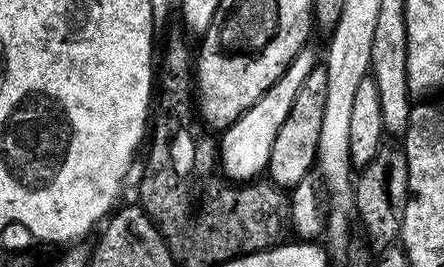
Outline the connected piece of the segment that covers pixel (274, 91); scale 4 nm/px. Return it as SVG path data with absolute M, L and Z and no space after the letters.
M312 47L301 49L300 54L288 64L284 74L262 95L262 99L258 99L258 103L252 105L236 122L223 130L218 143L218 159L223 174L229 180L246 183L259 178L267 170L270 149L279 128L289 115L294 95L298 95L298 87L302 87L306 75L310 75L310 71L317 68L317 65L318 53L316 57Z

